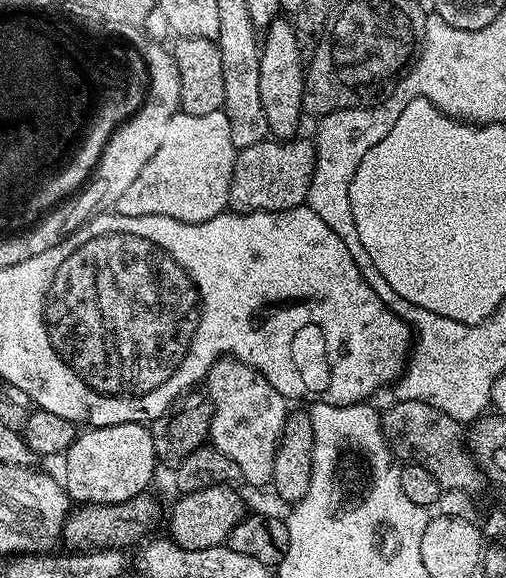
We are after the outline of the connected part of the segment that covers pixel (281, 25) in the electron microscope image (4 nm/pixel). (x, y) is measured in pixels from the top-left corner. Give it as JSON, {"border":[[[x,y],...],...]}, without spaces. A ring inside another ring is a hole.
{"border":[[[277,17],[273,23],[268,24],[262,35],[260,44],[260,72],[258,73],[258,86],[262,97],[262,109],[266,109],[266,125],[269,132],[277,140],[291,141],[297,138],[300,127],[300,118],[305,118],[304,110],[304,77],[306,74],[306,56],[301,51],[295,39],[295,29],[291,22],[284,17]]]}

